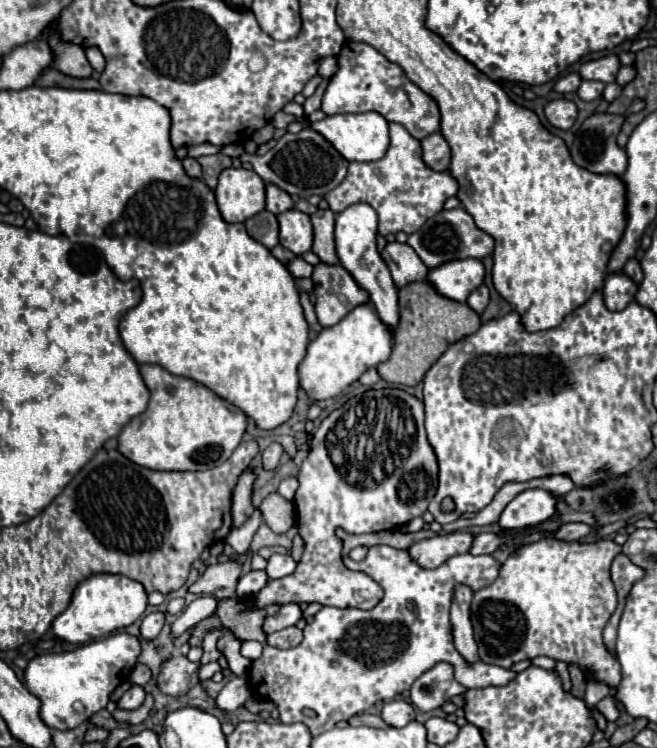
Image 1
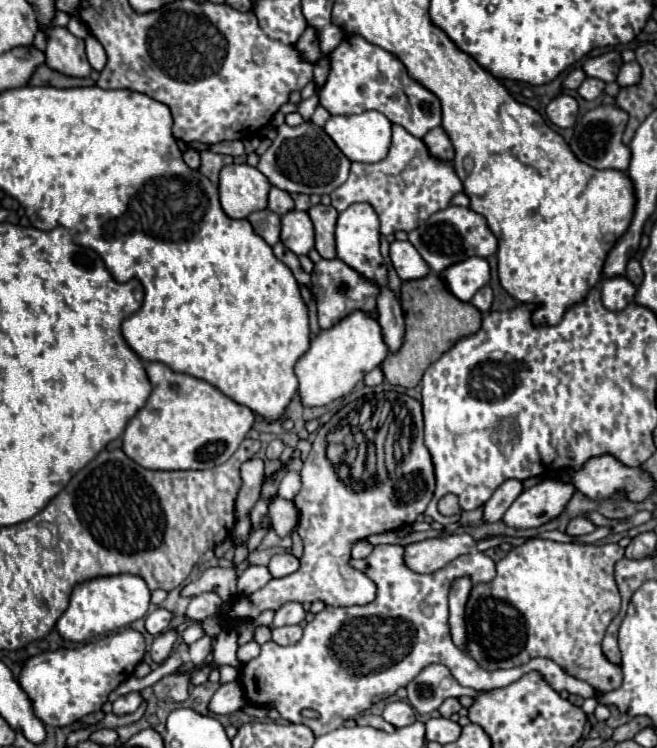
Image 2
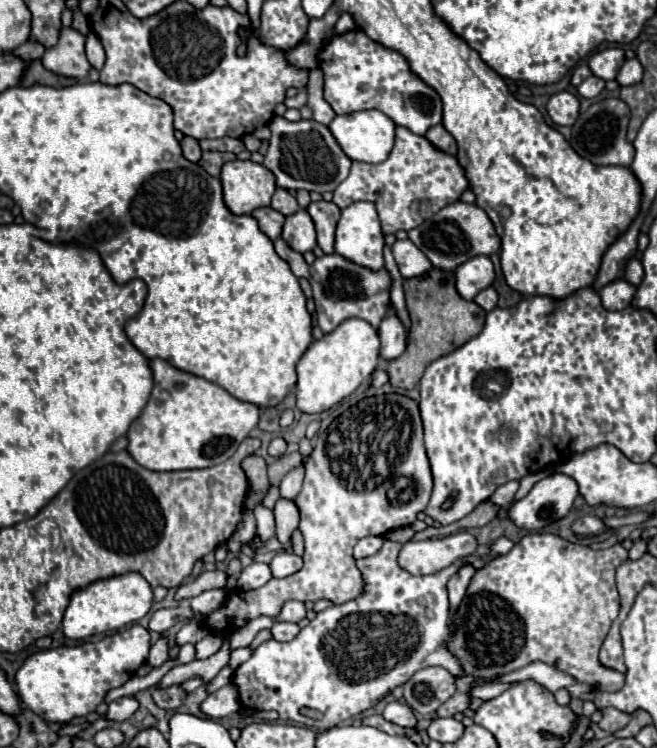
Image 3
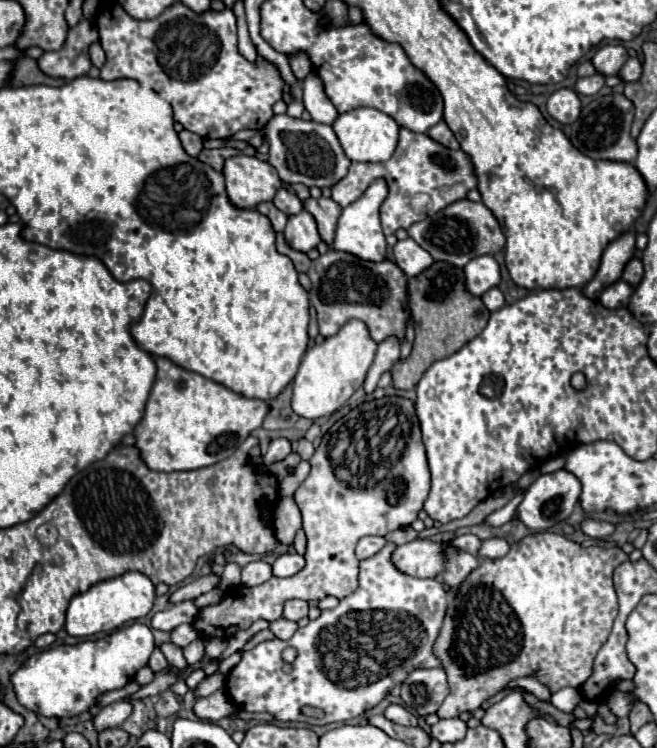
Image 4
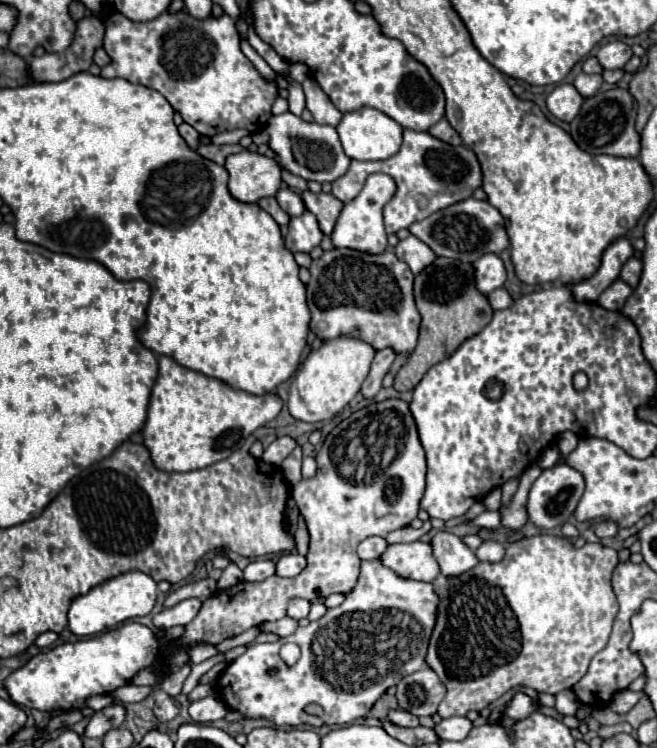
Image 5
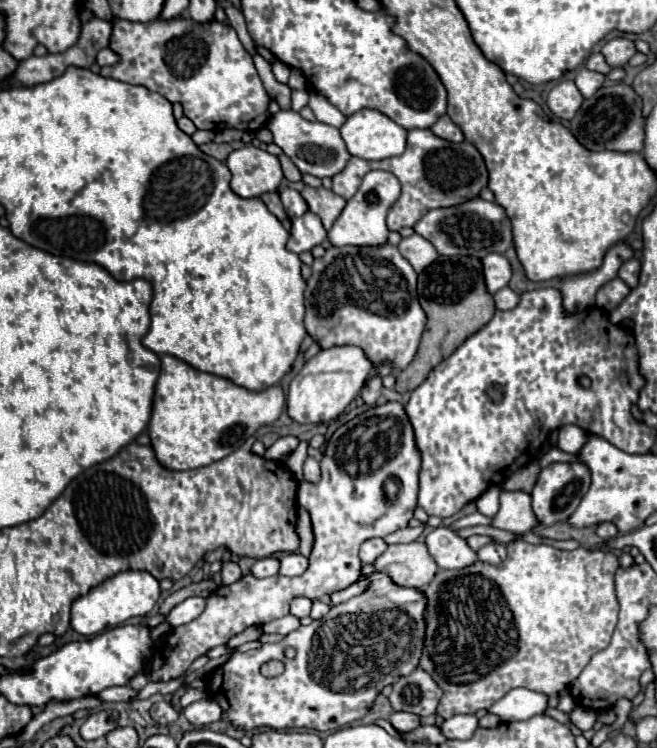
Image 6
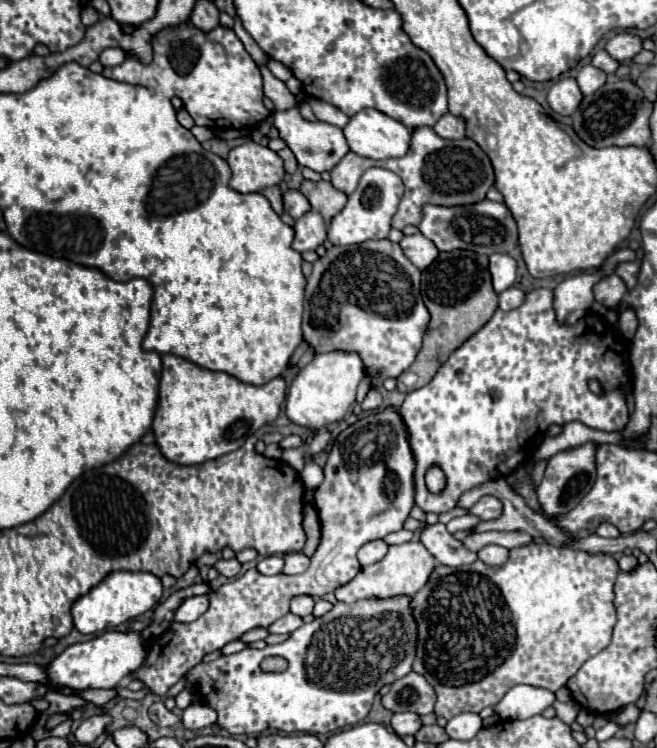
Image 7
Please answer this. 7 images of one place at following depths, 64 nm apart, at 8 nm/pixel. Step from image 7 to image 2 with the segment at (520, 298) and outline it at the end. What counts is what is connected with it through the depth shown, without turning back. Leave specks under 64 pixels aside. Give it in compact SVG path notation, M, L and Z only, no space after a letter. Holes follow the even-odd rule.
M484 286L484 288L480 288L476 294L474 294L474 298L470 300L480 312L490 312L490 306L492 306L492 300L494 300L494 296L492 296L492 288L490 286Z

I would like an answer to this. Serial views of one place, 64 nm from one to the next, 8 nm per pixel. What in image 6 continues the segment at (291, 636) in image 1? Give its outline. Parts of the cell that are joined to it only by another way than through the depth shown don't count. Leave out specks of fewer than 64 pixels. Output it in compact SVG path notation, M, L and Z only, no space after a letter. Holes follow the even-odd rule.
M288 614L288 616L282 616L282 618L278 618L278 620L274 620L274 622L270 622L270 624L266 624L266 626L262 626L262 630L264 632L276 632L276 634L290 634L292 630L296 630L300 626L300 620L298 618L294 618L292 614Z

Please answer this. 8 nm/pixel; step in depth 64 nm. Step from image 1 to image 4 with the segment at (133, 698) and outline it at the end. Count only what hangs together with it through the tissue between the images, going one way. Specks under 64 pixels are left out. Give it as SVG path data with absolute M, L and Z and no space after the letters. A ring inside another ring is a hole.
M120 700L120 702L114 702L106 708L102 708L94 718L92 718L92 724L94 724L94 730L96 732L102 732L102 730L108 730L108 728L116 728L120 726L132 712L132 704L128 700Z

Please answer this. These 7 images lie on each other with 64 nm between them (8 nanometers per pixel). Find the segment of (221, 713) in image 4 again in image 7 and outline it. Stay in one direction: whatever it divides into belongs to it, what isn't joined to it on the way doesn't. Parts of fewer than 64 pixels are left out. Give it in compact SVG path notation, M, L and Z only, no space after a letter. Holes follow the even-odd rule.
M194 702L190 704L184 714L182 714L182 724L188 730L200 730L206 726L212 726L216 722L216 712L202 702Z

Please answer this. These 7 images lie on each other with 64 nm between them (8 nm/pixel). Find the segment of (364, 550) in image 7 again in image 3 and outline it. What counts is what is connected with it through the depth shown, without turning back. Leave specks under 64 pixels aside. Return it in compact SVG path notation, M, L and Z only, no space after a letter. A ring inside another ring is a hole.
M368 536L368 538L362 538L356 548L354 548L354 558L366 558L366 556L372 556L376 554L384 544L384 538L382 536Z

